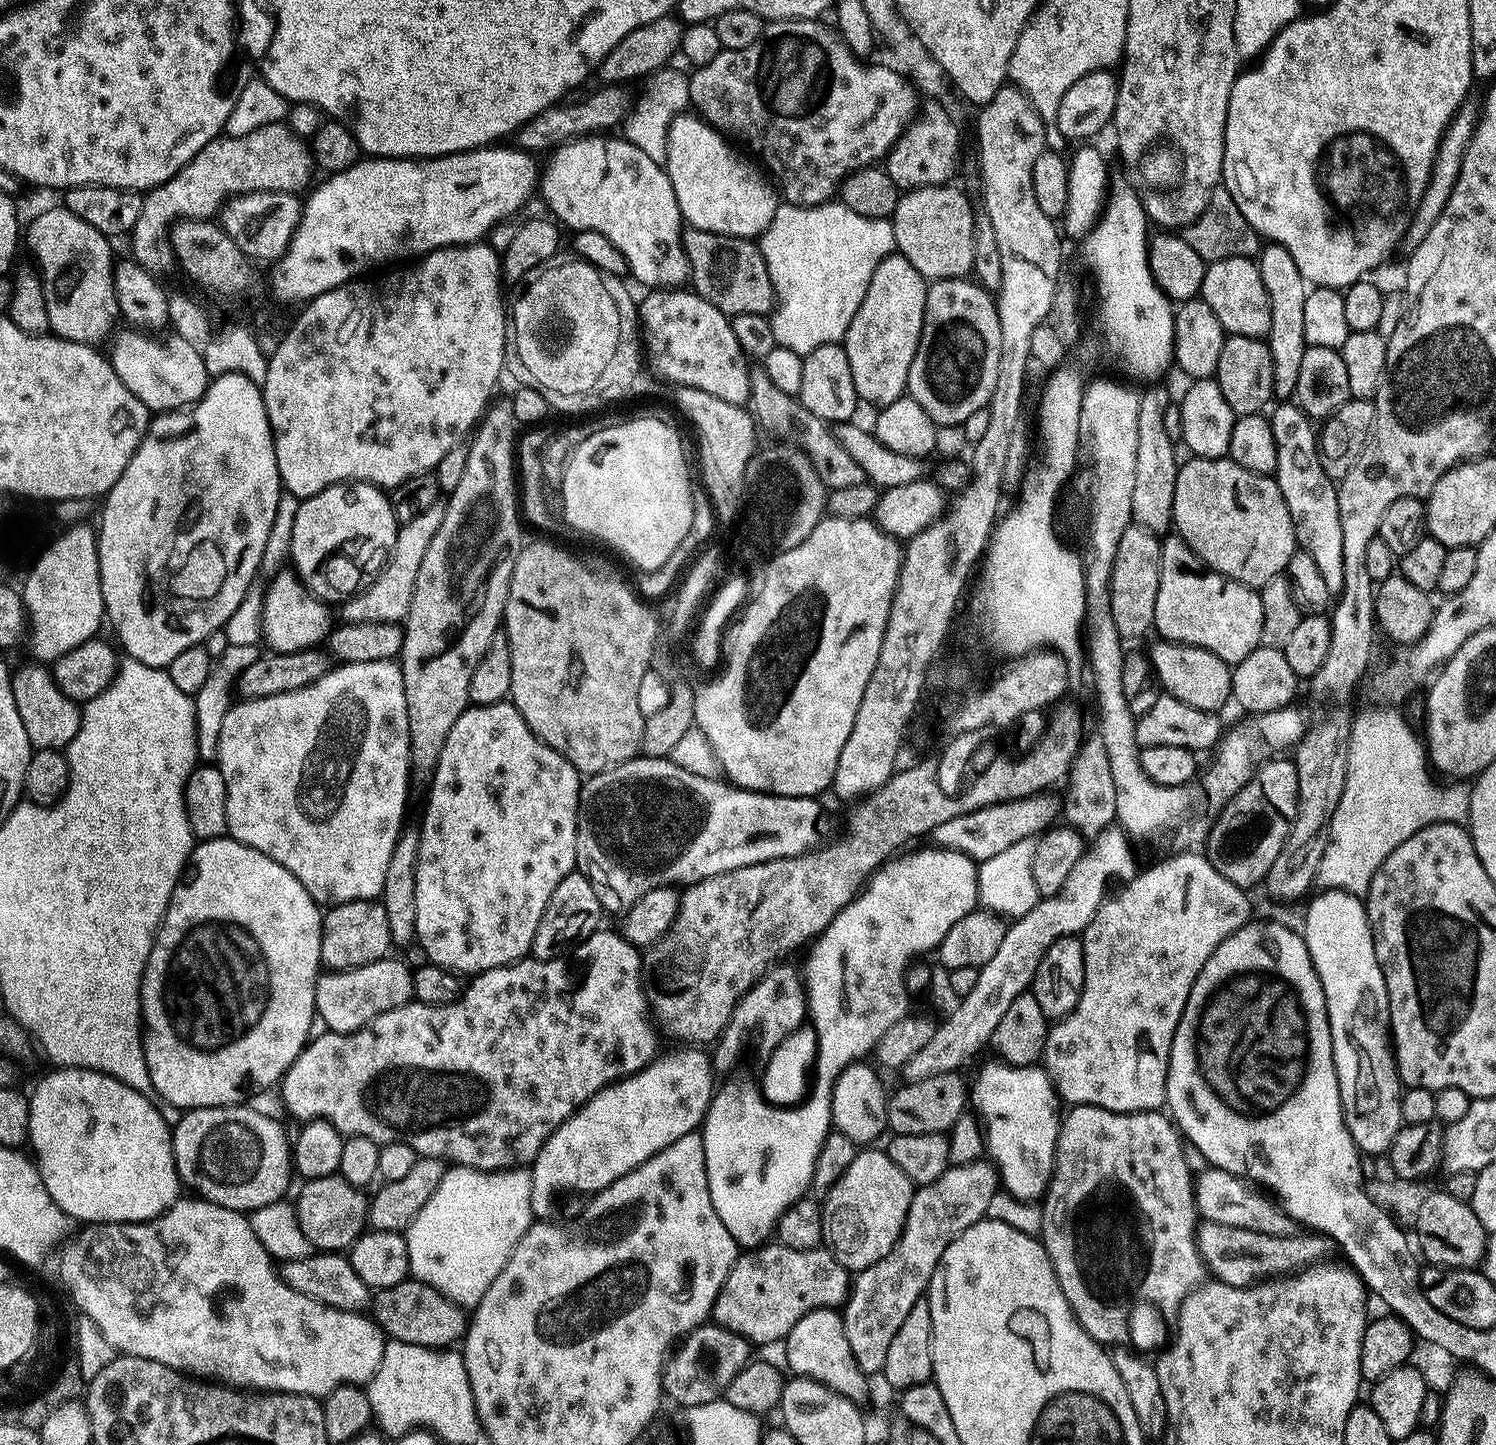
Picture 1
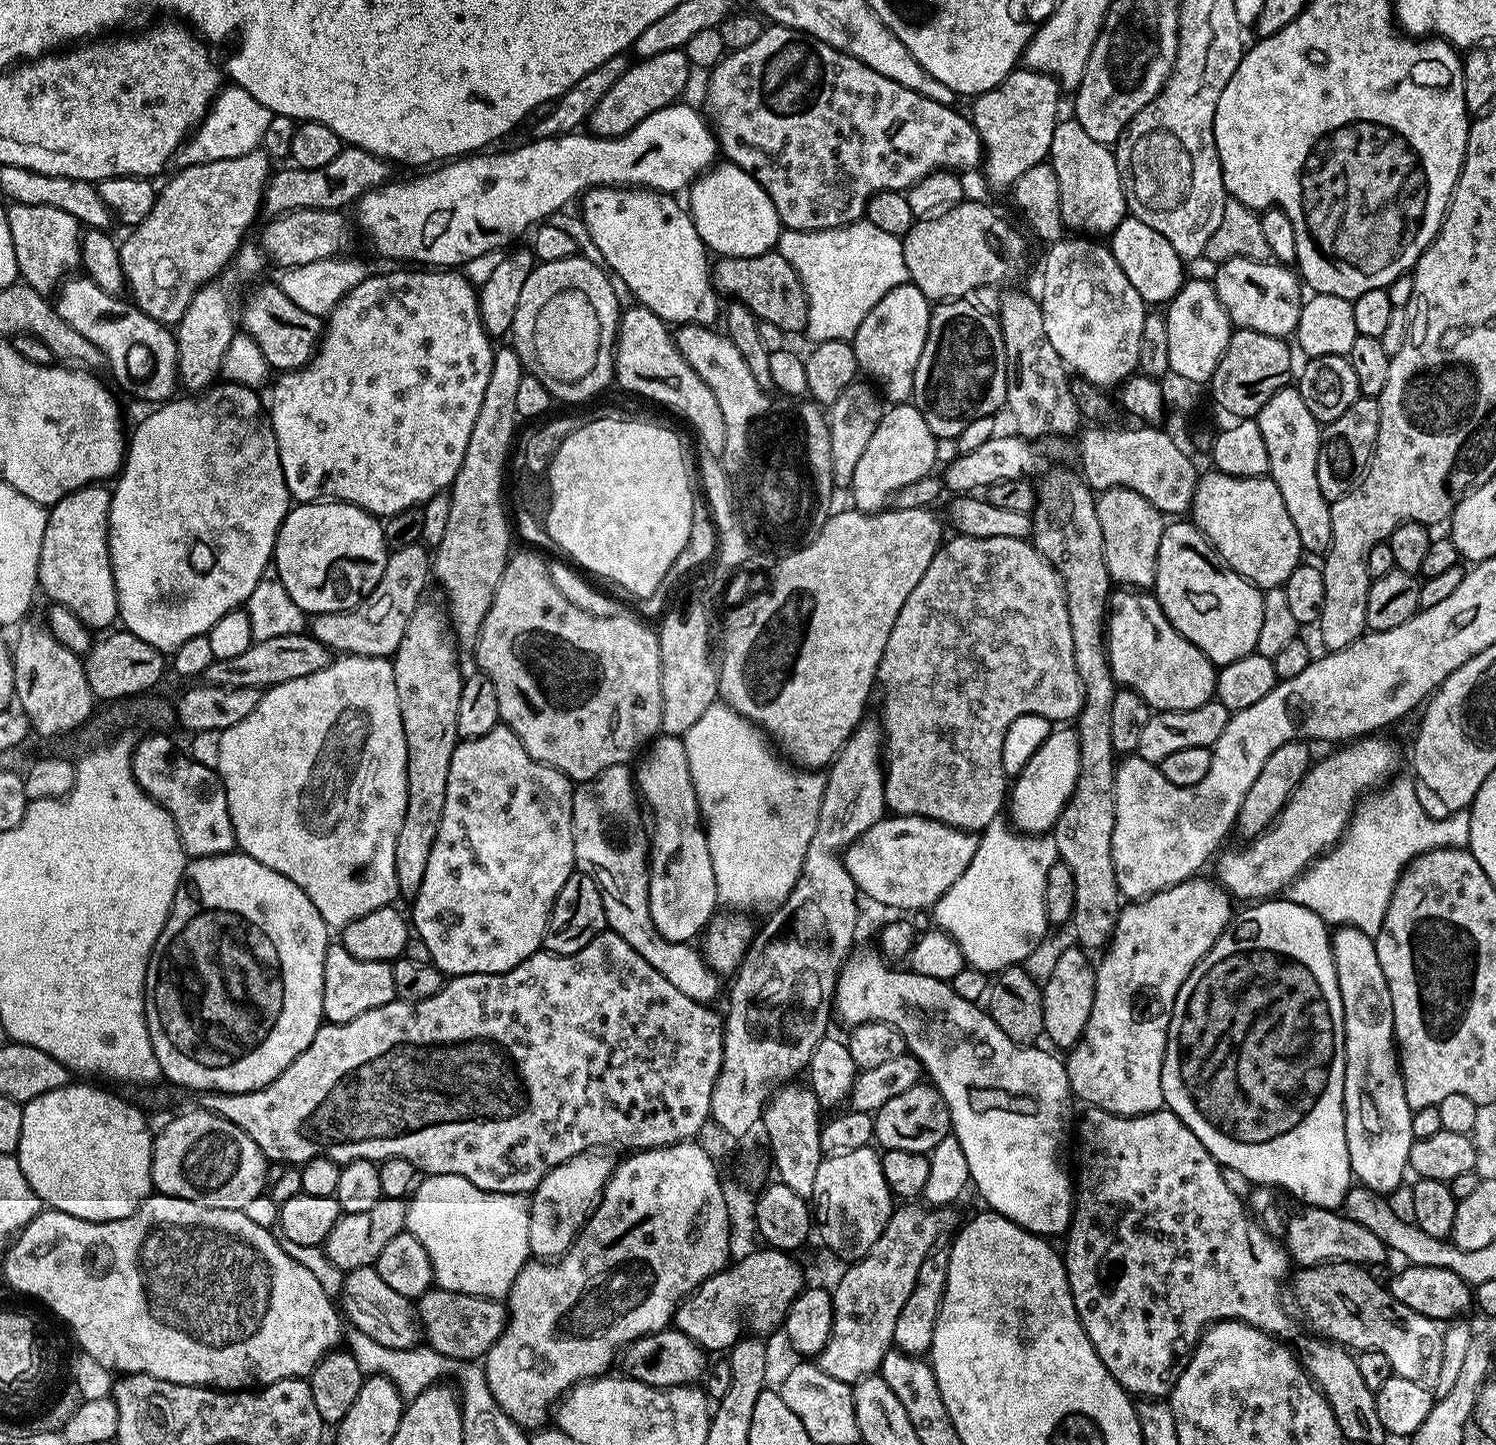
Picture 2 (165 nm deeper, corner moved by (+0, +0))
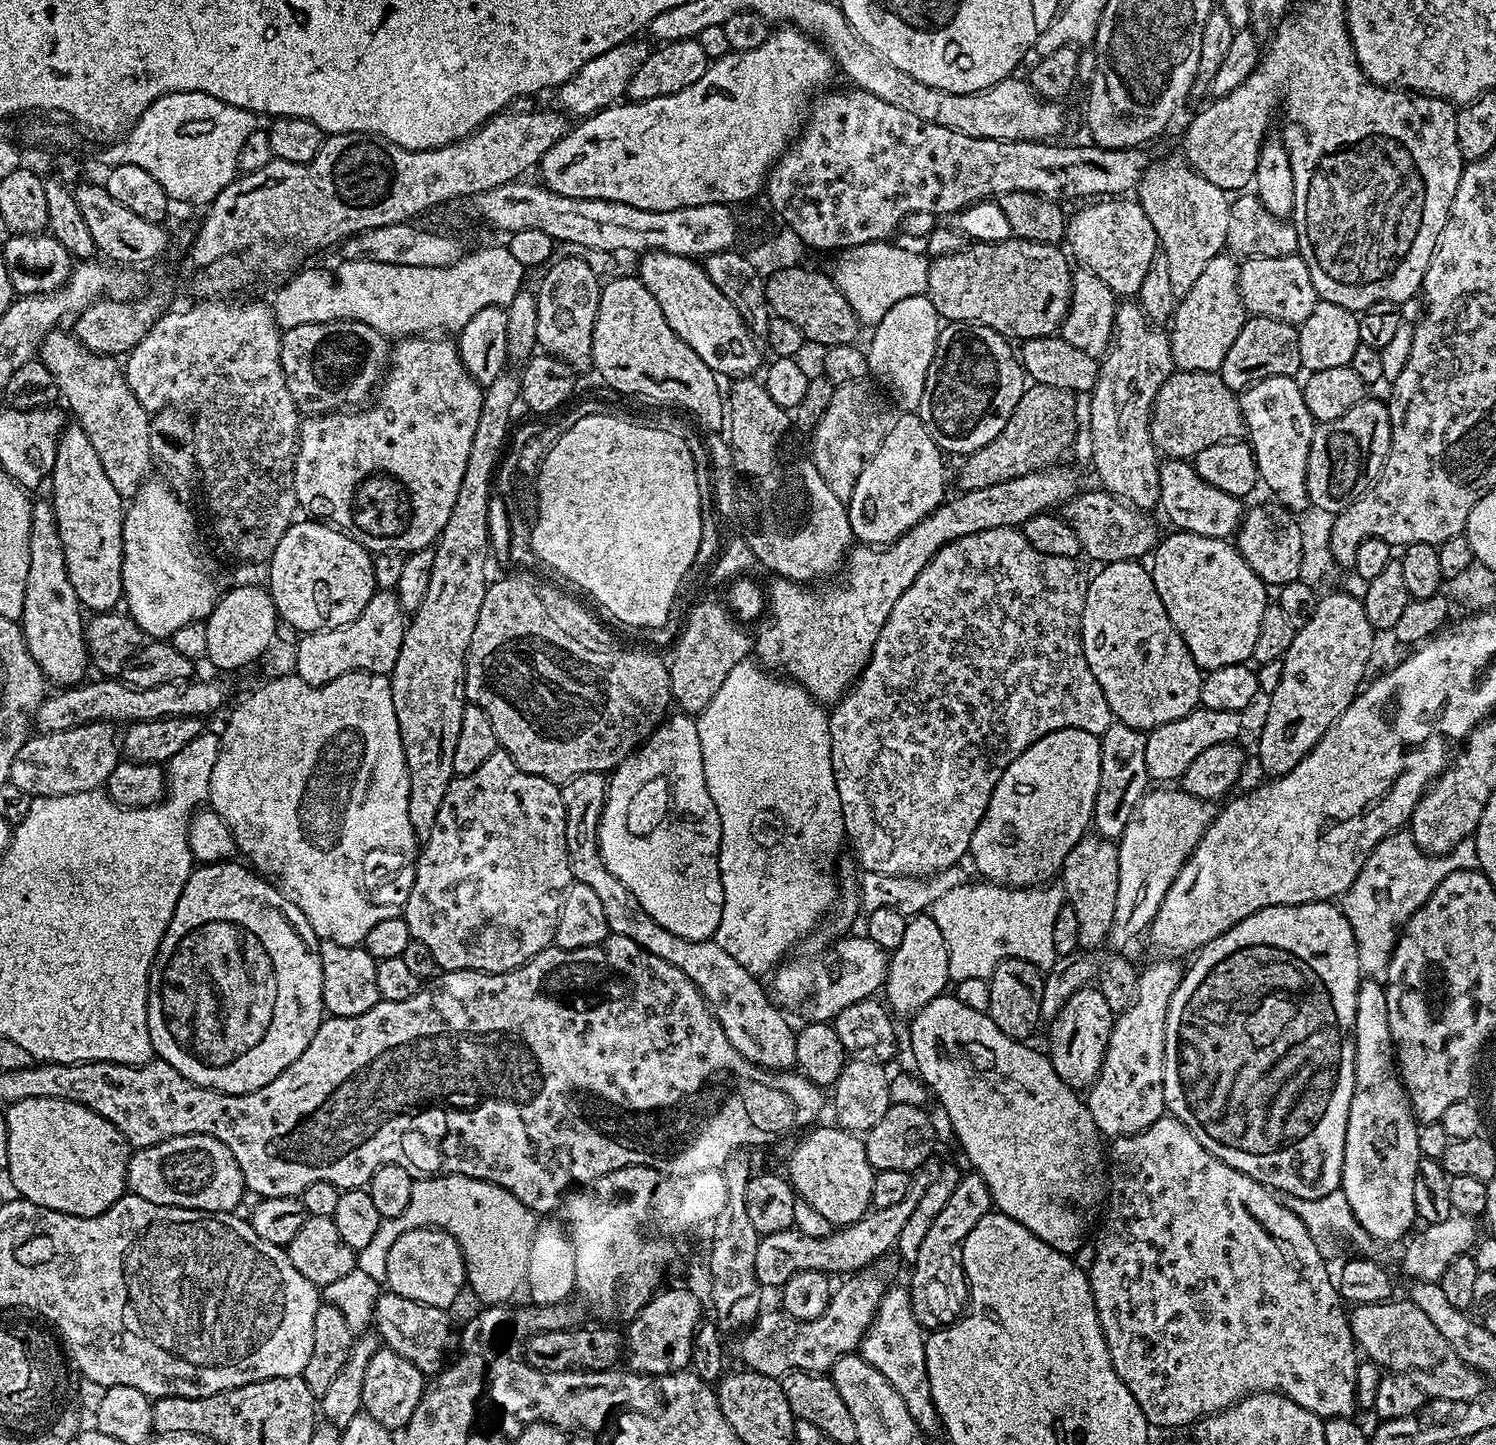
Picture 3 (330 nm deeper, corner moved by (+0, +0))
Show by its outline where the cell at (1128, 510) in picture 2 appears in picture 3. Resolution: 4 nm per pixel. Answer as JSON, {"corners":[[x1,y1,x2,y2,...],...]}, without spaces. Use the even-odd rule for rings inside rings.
{"corners":[[1124,302,1116,310,1116,328,1112,342,1100,360,1100,376,1092,387,1088,404,1088,436,1092,439,1092,464,1096,467,1099,487,1133,508,1155,509,1160,502,1160,465,1156,447,1150,438,1152,403,1166,378,1174,370,1172,342,1163,327,1151,324,1144,316,1139,303]]}

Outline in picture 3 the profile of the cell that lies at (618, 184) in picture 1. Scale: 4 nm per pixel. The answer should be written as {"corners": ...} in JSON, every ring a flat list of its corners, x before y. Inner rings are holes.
{"corners":[[646,252,639,257,639,260,638,279,644,283,646,290,650,290,650,294,654,294,658,306,662,306,662,314,668,325,680,335,686,346,690,346,690,350,694,350,694,354,698,354,698,358,702,358,702,362,706,362,706,366,710,366,712,371,721,377,728,376,727,378,748,378,761,371,762,360,760,364,757,337,753,336,751,330,744,325,738,310,734,310,730,298,724,297,722,290,718,290,718,286,710,282,710,278,704,272,703,263,697,262,691,256,665,252]]}

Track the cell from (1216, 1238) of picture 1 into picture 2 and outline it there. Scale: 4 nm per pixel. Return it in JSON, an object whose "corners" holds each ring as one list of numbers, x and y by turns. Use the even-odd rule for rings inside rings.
{"corners":[[1333,1260,1331,1264,1316,1264,1313,1268,1300,1268,1299,1271,1291,1277,1290,1285,1292,1284,1292,1296,1296,1299,1296,1304,1300,1307,1302,1315,1308,1319,1308,1324,1313,1328,1313,1333,1319,1334,1321,1337,1327,1338,1349,1350,1359,1350,1360,1352,1381,1352,1390,1362,1393,1373,1402,1378,1410,1378,1410,1382,1418,1382,1422,1386,1431,1388,1434,1382,1438,1382,1438,1369,1442,1366,1442,1338,1444,1333,1441,1325,1435,1320,1426,1318,1422,1314,1418,1314,1414,1310,1410,1310,1410,1306,1402,1306,1402,1302,1398,1302,1398,1298,1394,1298,1388,1293,1387,1287,1383,1283,1379,1284,1374,1277,1371,1276,1367,1267,1359,1264,1347,1264,1341,1260]]}

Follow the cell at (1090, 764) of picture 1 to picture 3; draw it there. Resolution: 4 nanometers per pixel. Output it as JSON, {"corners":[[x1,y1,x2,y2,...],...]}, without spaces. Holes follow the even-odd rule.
{"corners":[[1085,834,1066,854,1062,869,1062,887,1067,903,1074,906,1078,919,1080,948,1092,948,1104,944,1112,931,1114,907,1118,902,1118,847,1113,841,1095,834]]}

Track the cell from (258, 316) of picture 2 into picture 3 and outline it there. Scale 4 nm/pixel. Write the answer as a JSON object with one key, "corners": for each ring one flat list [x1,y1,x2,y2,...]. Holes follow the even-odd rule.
{"corners":[[353,320,294,326,283,329,280,361,297,409,308,416,323,416,325,412,339,412,349,406,367,405,373,399,388,371,390,340,374,326]]}

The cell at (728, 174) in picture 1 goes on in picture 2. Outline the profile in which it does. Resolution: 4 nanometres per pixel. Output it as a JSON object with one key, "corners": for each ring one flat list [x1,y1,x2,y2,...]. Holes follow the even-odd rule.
{"corners":[[720,162,703,176,697,176,687,189,687,196,686,207,709,253,717,257,750,258,773,251,779,245,782,225,778,218,778,210,774,210,774,202,770,202,770,194,766,194,764,187,736,164]]}

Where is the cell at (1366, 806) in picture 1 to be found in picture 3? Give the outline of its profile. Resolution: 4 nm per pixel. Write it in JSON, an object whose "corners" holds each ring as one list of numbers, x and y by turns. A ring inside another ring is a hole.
{"corners":[[1408,830,1394,832,1378,842,1370,858,1366,858,1358,878,1354,878,1342,897,1342,911,1346,922,1350,922,1350,930,1354,930,1354,942,1358,946,1361,973,1368,978,1387,977,1402,926,1428,901,1430,894,1434,894,1438,882,1450,878,1450,874,1458,870,1476,870,1479,866,1478,850,1472,838,1458,842,1458,846,1445,856,1427,856]]}

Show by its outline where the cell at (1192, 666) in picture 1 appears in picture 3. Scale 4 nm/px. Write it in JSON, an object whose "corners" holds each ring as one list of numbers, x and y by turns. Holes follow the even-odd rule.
{"corners":[[1134,560,1105,564,1089,584,1087,581,1080,640,1084,644,1090,674,1098,678,1098,686,1102,686,1102,694,1106,694,1113,717,1126,726,1151,730,1190,714,1200,704,1202,669,1196,665,1186,642,1182,642,1178,630,1170,622,1166,606,1162,606,1162,598,1158,598,1151,571,1142,565]]}

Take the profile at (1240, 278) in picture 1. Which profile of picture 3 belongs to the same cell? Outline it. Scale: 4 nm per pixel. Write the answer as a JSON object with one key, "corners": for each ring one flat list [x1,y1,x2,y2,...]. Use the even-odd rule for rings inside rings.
{"corners":[[1298,254,1282,258,1249,256,1239,265,1238,271,1238,286,1245,313,1278,318,1278,322,1297,326,1310,318,1310,310,1314,310,1318,297,1314,282,1310,282,1310,270]]}

